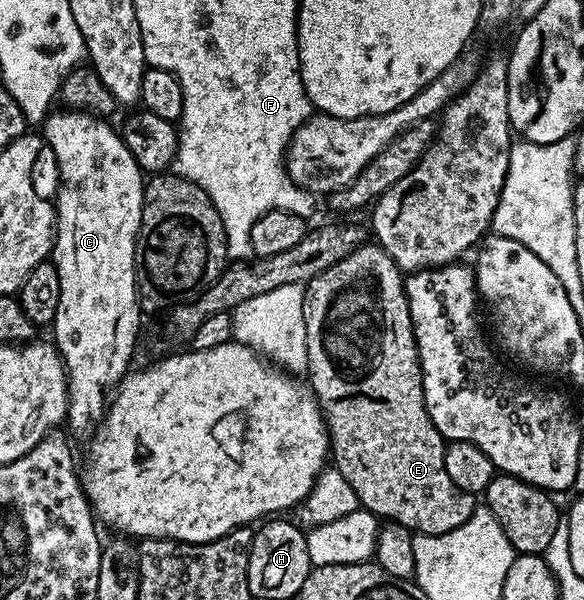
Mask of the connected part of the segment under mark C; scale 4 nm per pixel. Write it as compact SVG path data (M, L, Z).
M54 109L43 122L43 127L45 126L43 142L48 153L49 150L53 153L53 158L57 161L57 174L61 177L61 187L57 190L57 198L55 197L55 233L51 251L53 267L59 272L59 308L55 308L55 316L51 323L51 331L53 330L51 338L57 347L57 351L61 354L61 359L65 361L65 377L69 380L67 426L70 426L73 430L90 429L89 431L92 431L104 419L111 395L115 388L120 386L122 378L130 369L129 361L133 358L133 349L137 346L137 333L141 330L143 311L137 297L137 233L141 227L141 210L145 206L143 204L145 182L143 181L143 171L137 167L137 162L131 156L129 149L125 147L125 141L121 139L120 133L116 129L112 130L105 123L108 121L104 117L86 114L83 110L60 109Z

